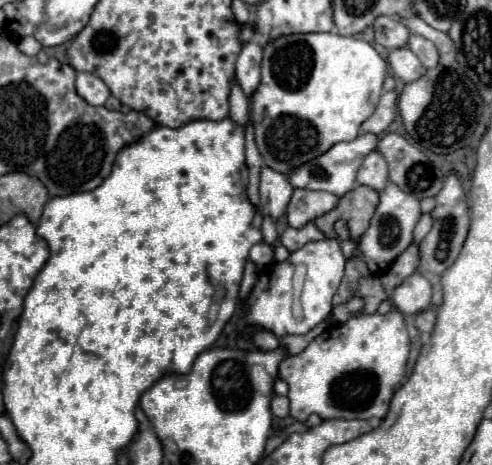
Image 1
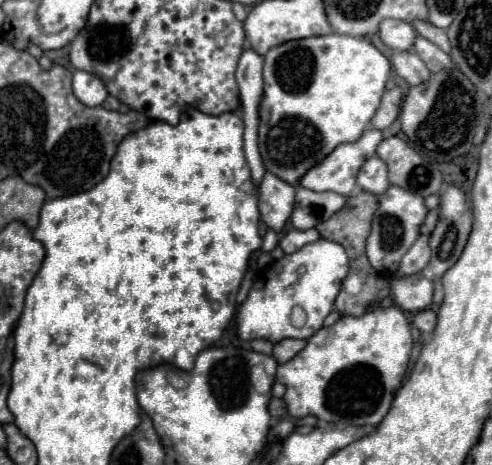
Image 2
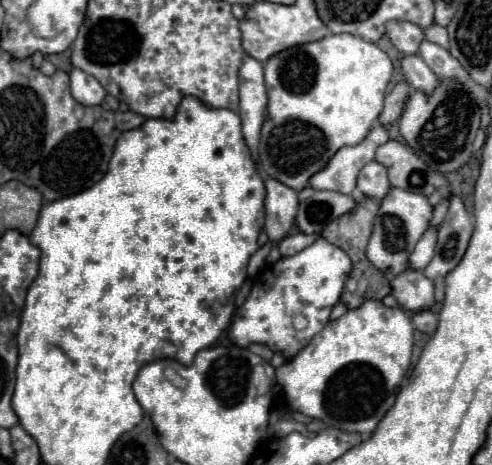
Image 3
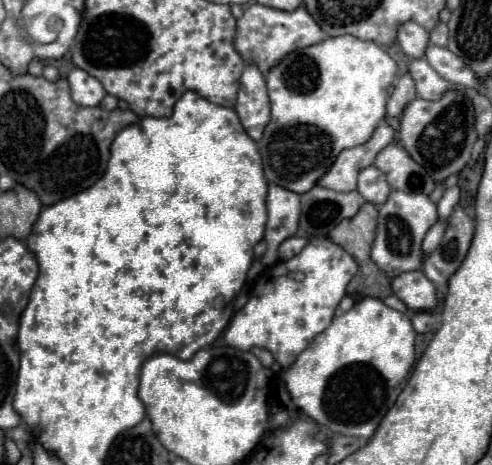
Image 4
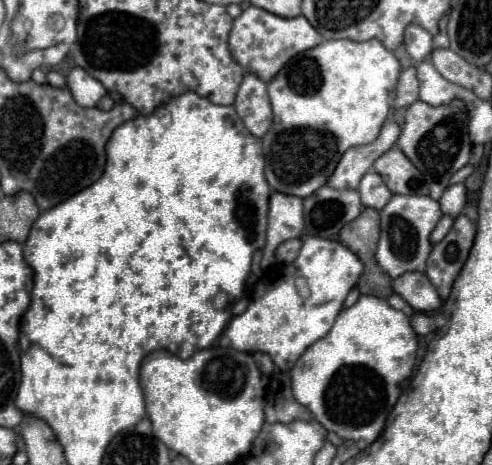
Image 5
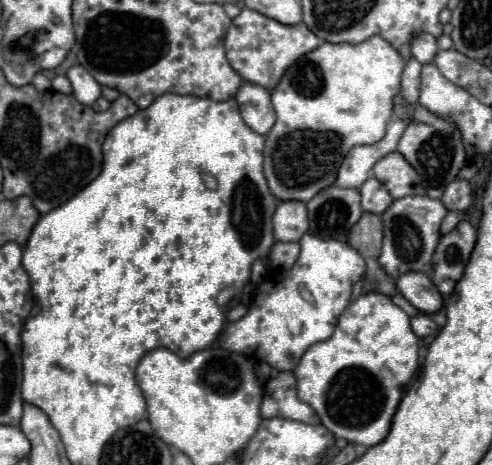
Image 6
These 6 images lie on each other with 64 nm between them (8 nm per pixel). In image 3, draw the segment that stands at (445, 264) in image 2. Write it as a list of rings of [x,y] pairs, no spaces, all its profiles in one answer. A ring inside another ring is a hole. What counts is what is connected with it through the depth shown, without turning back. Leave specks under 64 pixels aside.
[[[452,196],[448,216],[438,228],[438,244],[434,258],[424,268],[424,274],[436,286],[436,302],[444,300],[444,278],[462,260],[472,236],[472,228],[474,228],[472,214],[468,214],[458,196]]]

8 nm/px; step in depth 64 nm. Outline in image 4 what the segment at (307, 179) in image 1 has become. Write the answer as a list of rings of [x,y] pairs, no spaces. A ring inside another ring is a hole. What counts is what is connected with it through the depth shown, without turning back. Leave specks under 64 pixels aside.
[[[382,122],[366,144],[340,152],[334,166],[320,178],[318,184],[324,188],[338,190],[338,192],[356,190],[356,178],[360,170],[372,166],[378,152],[384,150],[392,142],[394,142],[394,130],[386,122]]]

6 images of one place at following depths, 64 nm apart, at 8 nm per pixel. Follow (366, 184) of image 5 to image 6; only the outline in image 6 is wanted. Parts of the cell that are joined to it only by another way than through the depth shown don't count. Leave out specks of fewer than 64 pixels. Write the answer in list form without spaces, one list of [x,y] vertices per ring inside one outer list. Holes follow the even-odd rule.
[[[368,178],[360,186],[360,194],[362,194],[362,208],[364,208],[364,212],[372,212],[372,214],[380,216],[392,204],[390,192],[376,178]]]

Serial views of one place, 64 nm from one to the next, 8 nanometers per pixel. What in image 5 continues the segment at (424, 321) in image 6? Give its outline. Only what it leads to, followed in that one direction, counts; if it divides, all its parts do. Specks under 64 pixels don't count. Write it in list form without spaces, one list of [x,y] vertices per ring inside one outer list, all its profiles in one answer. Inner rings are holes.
[[[416,312],[416,314],[412,316],[412,328],[414,328],[414,332],[416,332],[416,334],[426,336],[426,334],[430,334],[430,332],[434,332],[434,330],[436,330],[436,324],[434,324],[432,316],[422,314],[422,312]]]

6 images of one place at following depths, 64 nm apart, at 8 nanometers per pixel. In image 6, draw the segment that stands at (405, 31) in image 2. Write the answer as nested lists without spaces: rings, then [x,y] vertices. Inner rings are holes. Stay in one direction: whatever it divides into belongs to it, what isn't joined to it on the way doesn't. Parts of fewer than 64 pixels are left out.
[[[416,34],[416,38],[412,40],[412,56],[420,62],[420,64],[430,64],[434,60],[438,52],[438,46],[436,46],[436,38],[432,34]]]

